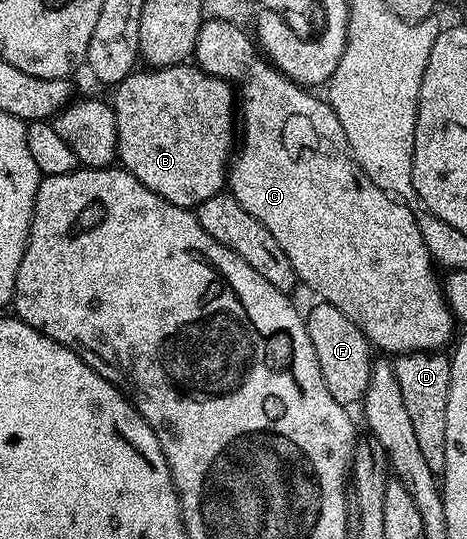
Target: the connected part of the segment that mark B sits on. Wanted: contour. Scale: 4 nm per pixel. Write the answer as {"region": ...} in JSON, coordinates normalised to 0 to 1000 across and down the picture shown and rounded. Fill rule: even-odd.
{"region":[[[403,117],[325,124],[315,132],[319,135],[285,132],[244,165],[253,236],[248,288],[255,304],[278,325],[287,325],[296,340],[310,343],[347,369],[392,388],[418,390],[420,382],[450,369],[450,362],[482,349],[493,301],[501,289],[497,245],[503,239],[507,245],[510,239],[507,174],[490,152],[439,139],[426,126]]]}

